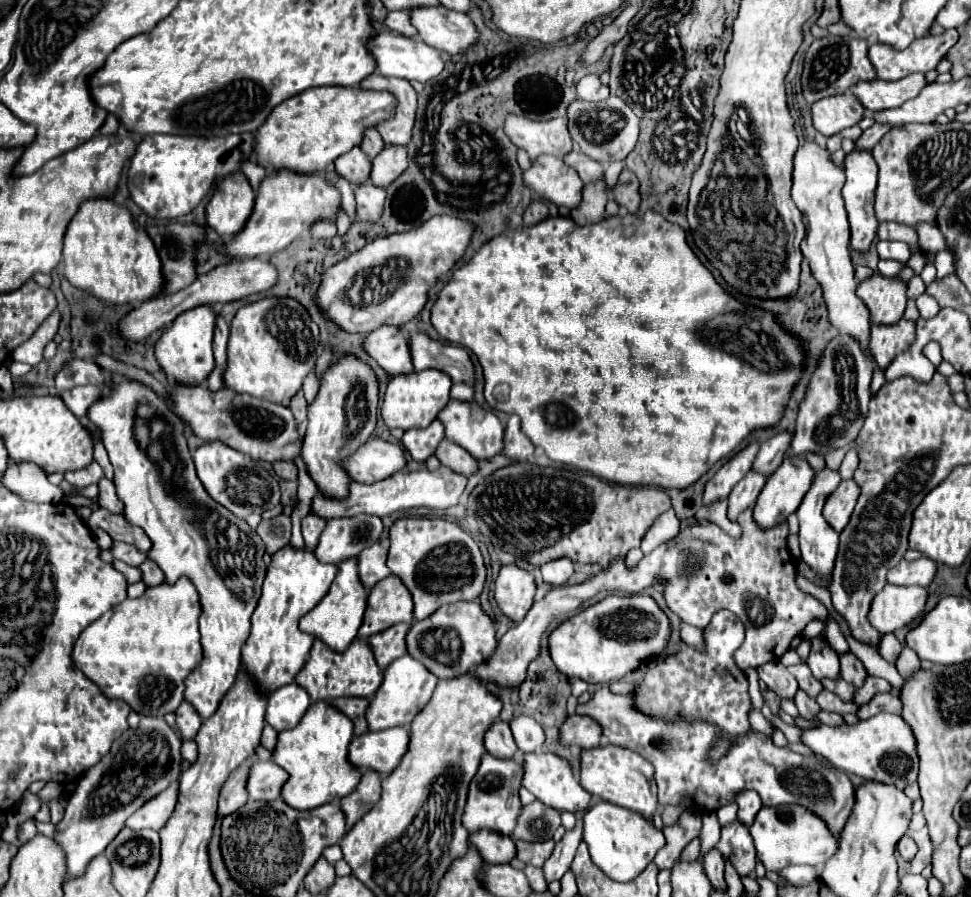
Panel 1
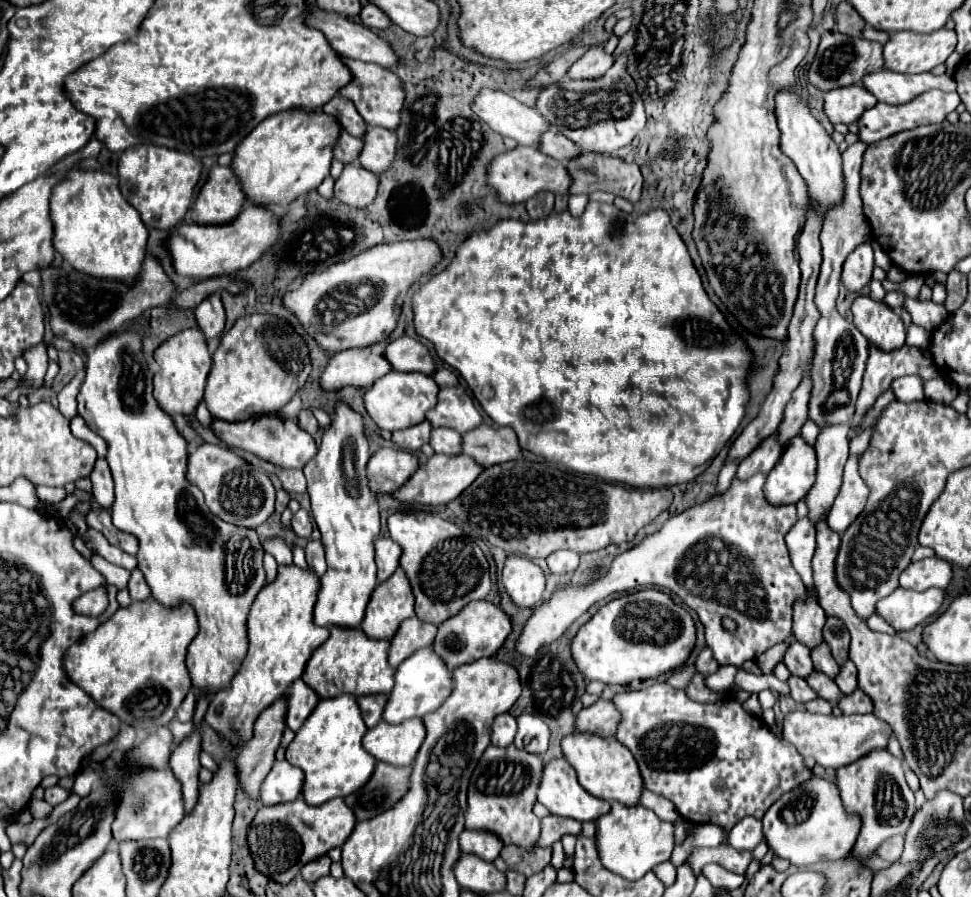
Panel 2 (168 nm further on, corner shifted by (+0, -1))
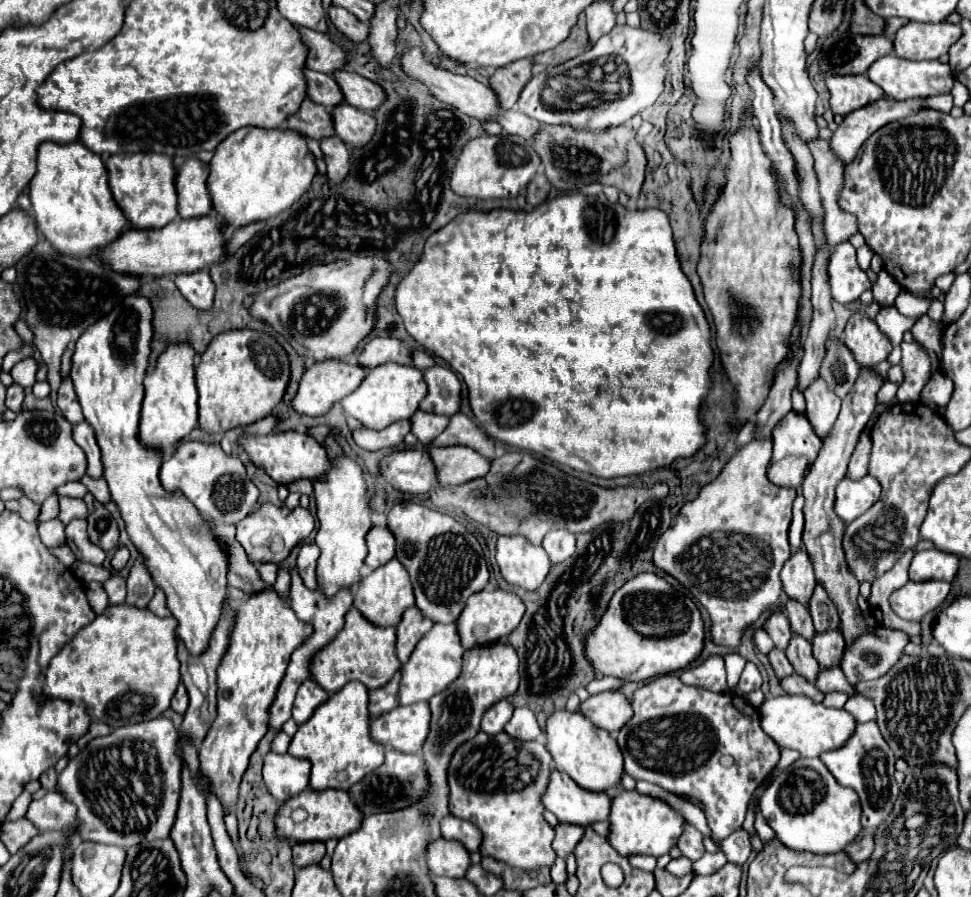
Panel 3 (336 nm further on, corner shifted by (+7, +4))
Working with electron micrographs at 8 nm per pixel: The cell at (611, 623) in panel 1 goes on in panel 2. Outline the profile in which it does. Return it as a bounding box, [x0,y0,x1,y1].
[571,589,695,685]

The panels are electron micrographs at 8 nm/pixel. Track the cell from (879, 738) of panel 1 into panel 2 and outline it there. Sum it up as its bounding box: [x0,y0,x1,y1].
[783,711,893,769]

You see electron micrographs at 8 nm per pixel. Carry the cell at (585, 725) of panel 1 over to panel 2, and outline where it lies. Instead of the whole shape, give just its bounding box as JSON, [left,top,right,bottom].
[575,699,619,737]

